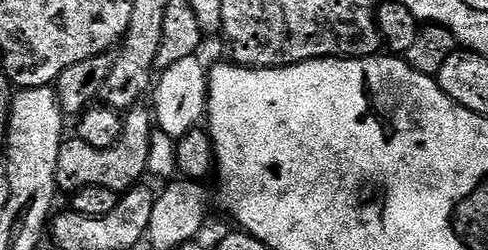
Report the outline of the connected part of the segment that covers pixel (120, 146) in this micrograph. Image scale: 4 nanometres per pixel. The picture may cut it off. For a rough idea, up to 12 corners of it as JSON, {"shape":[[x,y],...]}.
{"shape":[[132,107],[97,150],[64,138],[55,185],[130,191],[148,174],[153,115]]}

